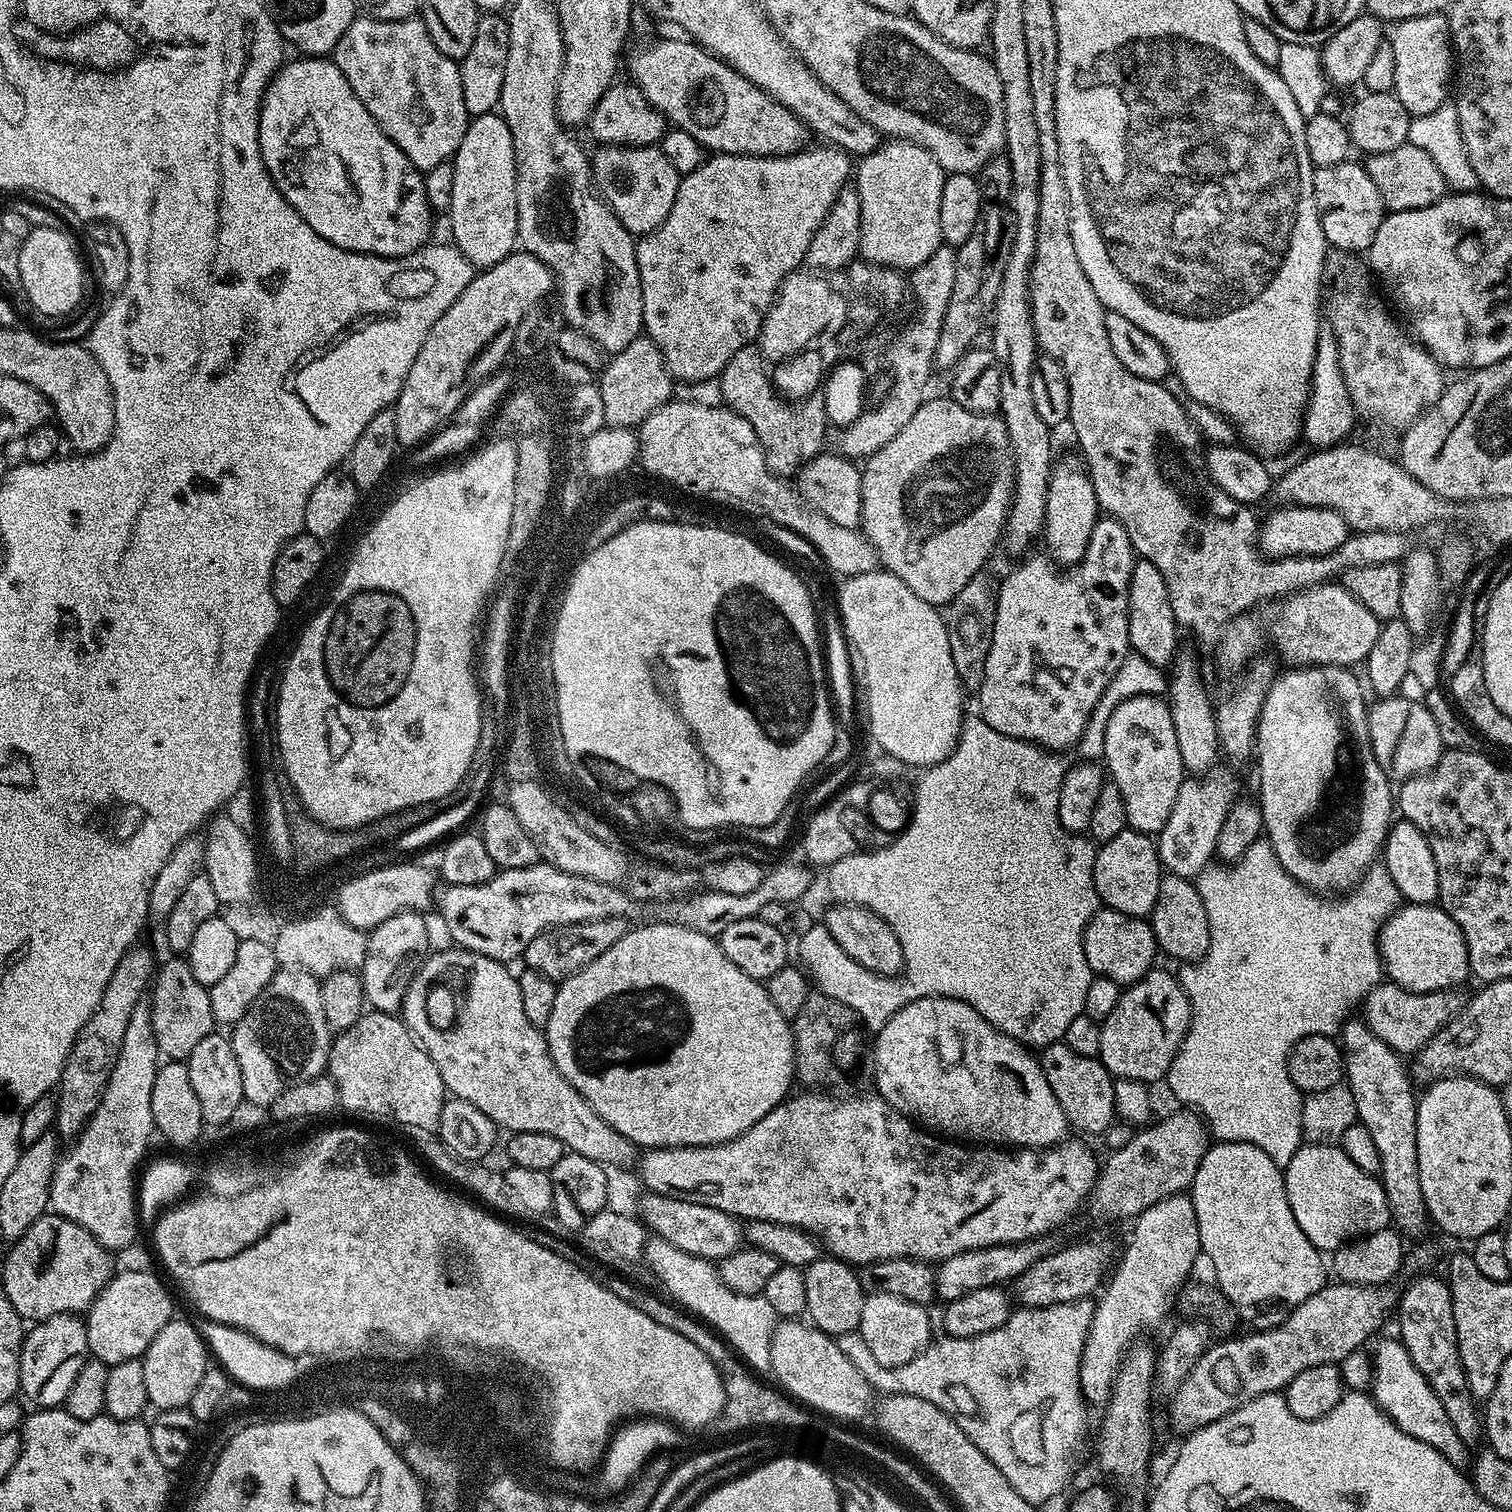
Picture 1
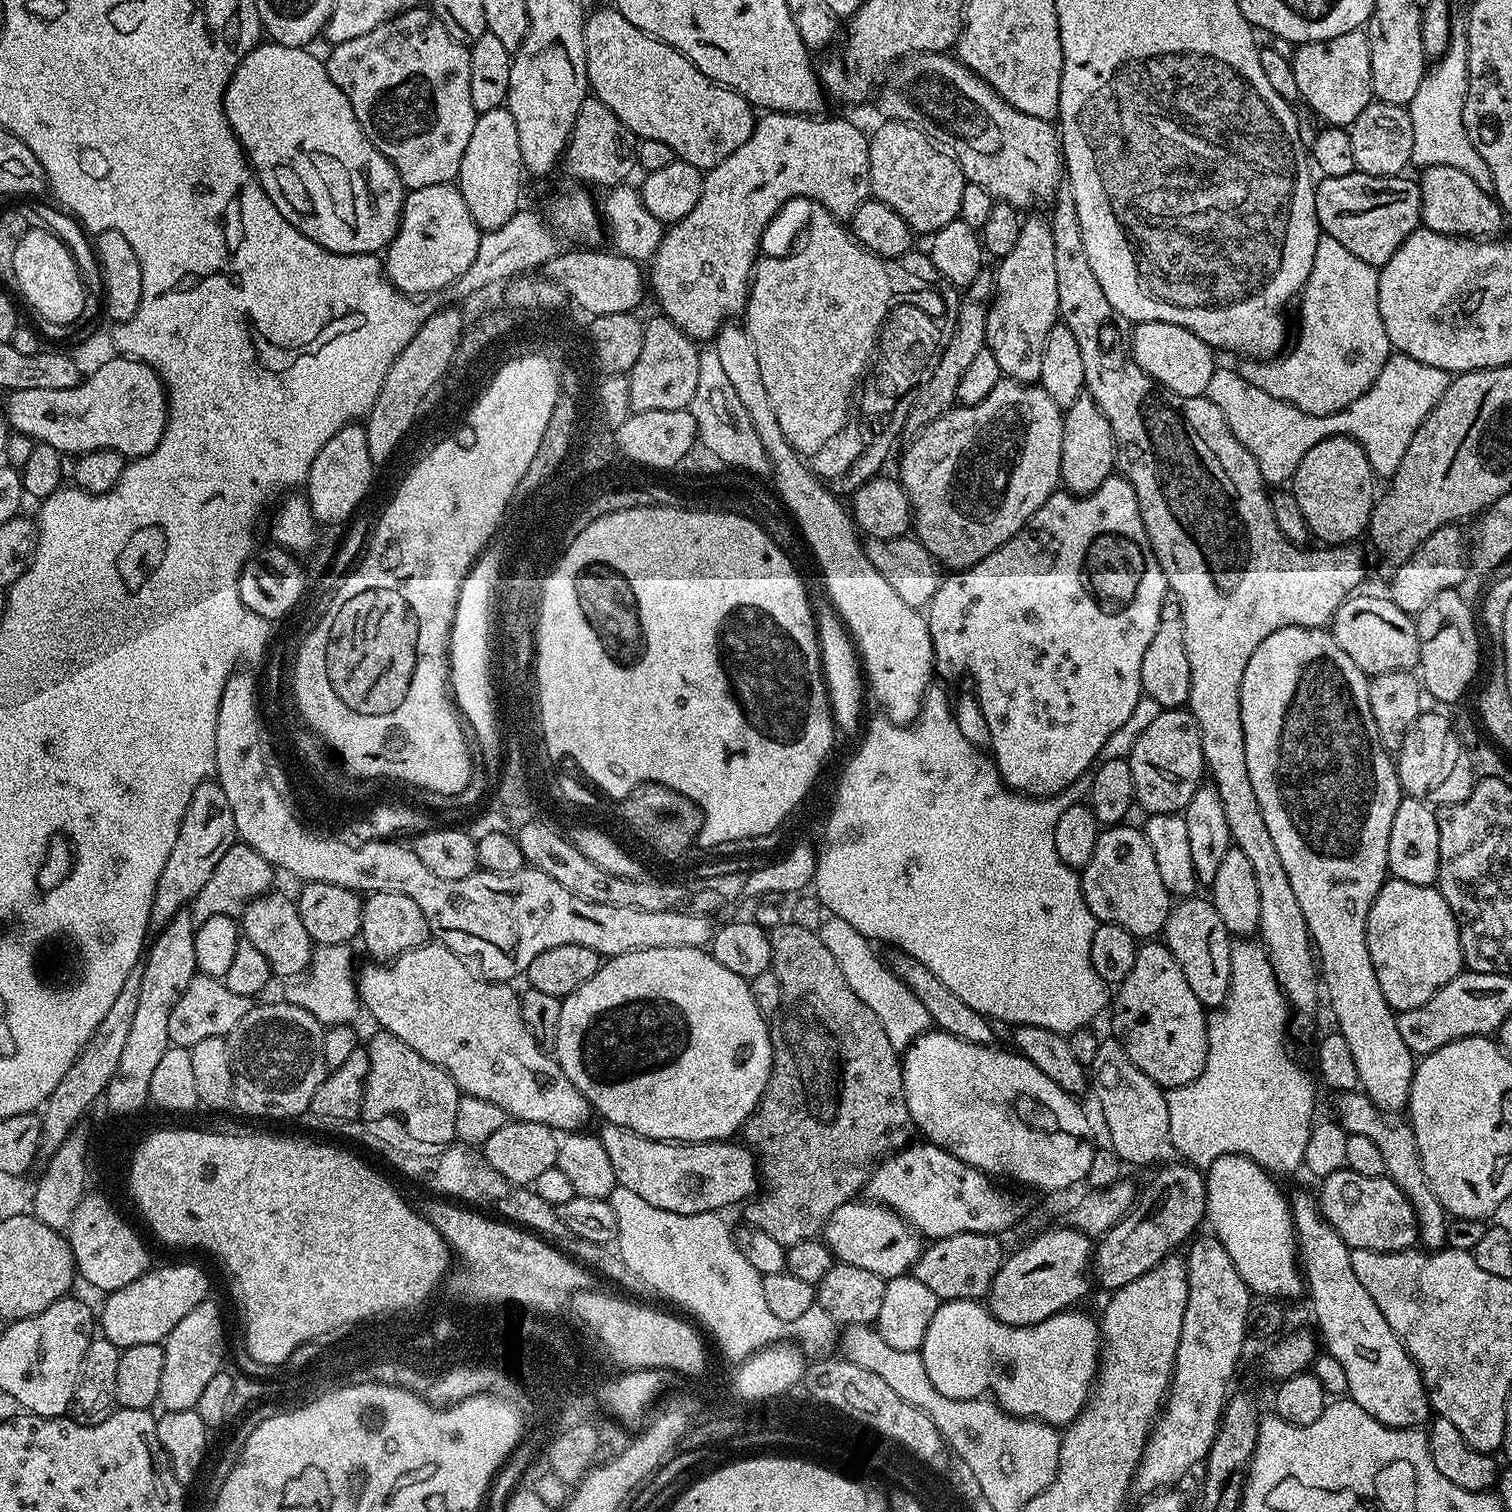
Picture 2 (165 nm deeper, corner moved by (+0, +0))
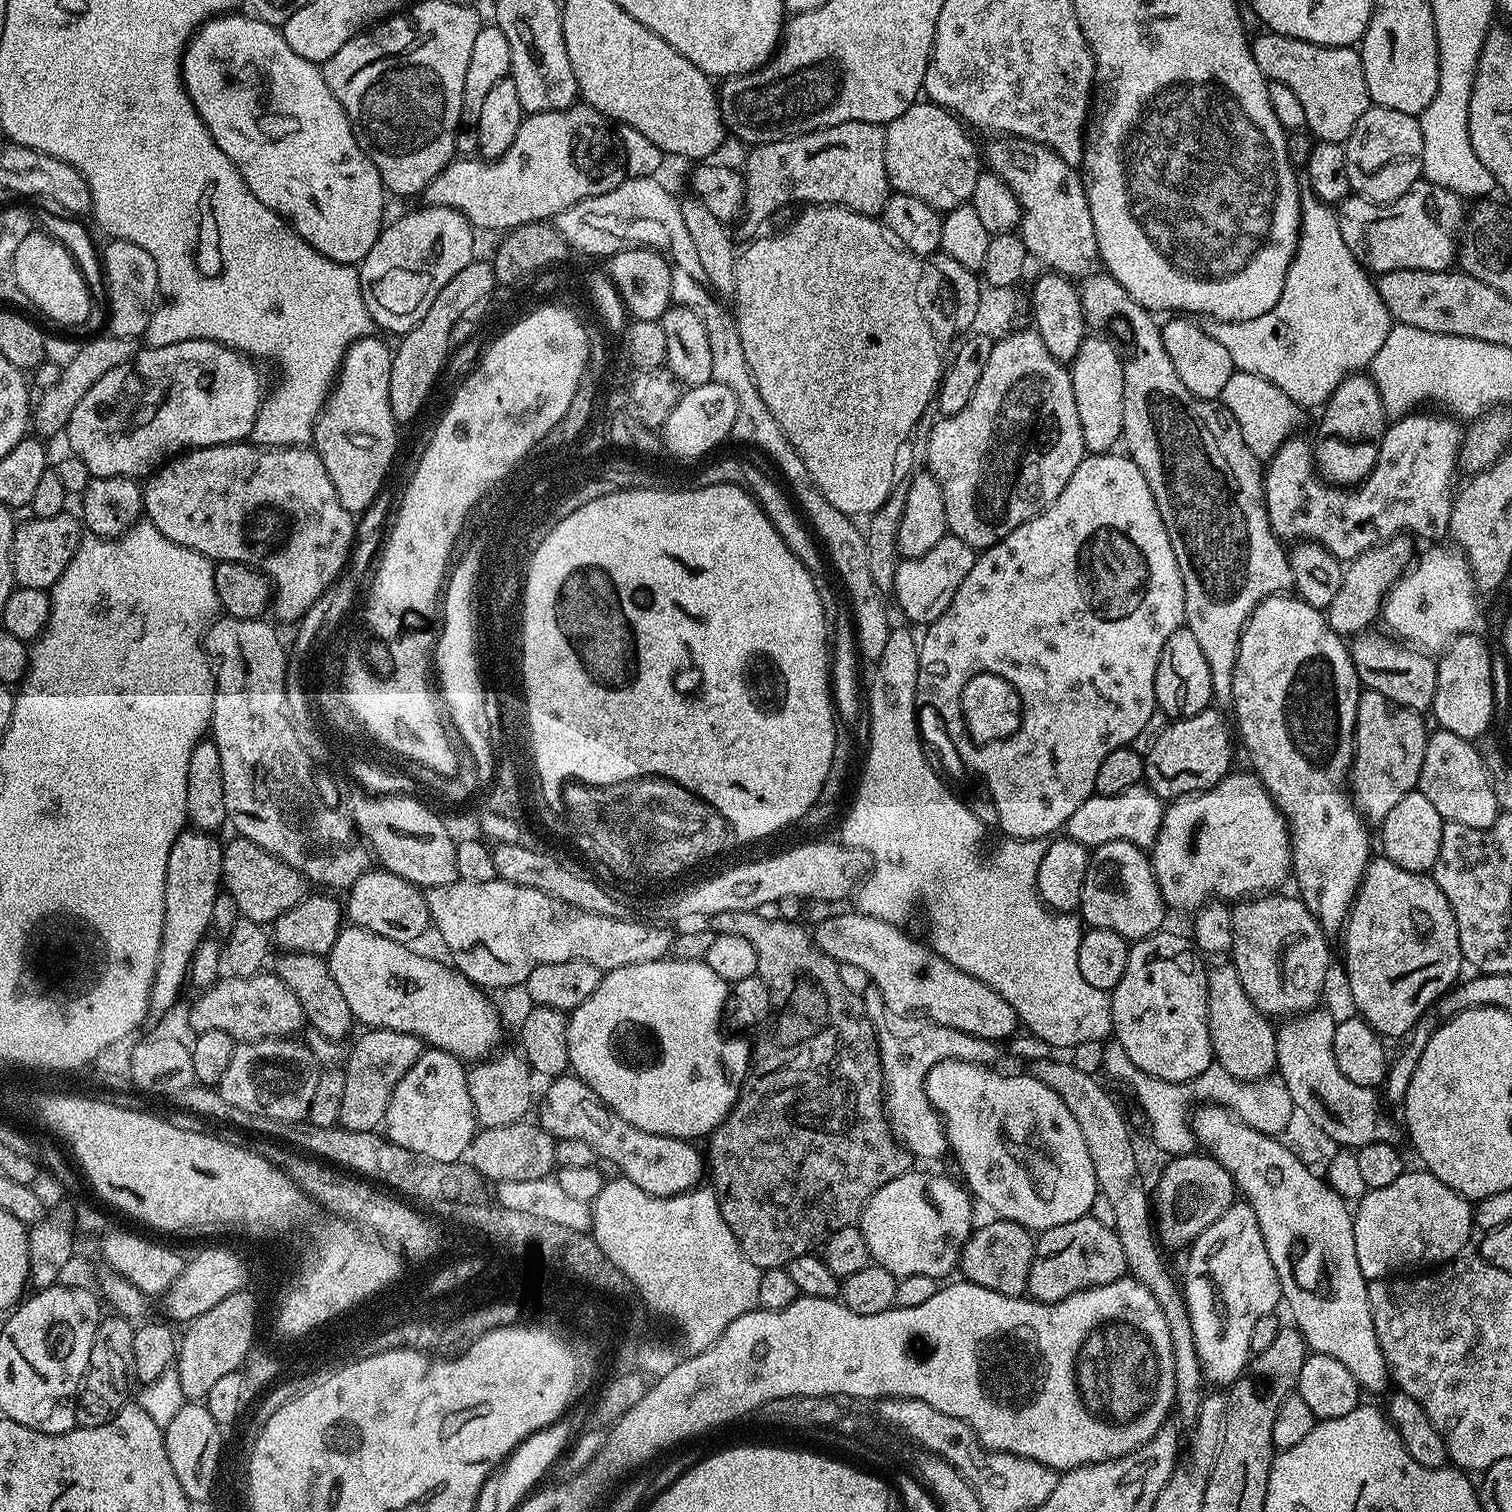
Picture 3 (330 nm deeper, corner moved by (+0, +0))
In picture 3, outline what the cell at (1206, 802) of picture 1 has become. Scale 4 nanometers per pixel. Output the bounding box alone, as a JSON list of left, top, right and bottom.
[1066,782,1165,850]

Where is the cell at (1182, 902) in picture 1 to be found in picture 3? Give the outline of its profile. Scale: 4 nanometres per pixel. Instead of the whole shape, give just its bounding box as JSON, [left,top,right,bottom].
[1208,962,1277,1080]

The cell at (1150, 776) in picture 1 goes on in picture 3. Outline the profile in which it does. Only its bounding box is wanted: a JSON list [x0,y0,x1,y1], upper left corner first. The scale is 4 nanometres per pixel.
[1144,706,1234,802]

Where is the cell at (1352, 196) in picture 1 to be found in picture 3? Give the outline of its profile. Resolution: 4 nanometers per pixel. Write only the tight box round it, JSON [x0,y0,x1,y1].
[1336,178,1466,274]

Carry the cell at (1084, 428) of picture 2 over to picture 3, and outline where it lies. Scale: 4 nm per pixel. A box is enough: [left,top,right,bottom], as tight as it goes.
[1070,334,1124,454]

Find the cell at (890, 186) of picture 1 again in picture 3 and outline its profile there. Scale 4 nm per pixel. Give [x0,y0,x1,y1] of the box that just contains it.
[884,104,982,214]

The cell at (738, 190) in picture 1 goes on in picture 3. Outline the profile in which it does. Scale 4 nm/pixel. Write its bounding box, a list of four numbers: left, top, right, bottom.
[740,122,890,237]

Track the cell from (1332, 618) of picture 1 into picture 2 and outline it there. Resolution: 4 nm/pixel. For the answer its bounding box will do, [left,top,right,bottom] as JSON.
[1330,594,1420,678]

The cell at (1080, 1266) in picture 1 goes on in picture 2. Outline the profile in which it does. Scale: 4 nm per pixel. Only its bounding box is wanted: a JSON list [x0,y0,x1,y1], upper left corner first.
[1091,1162,1205,1290]

